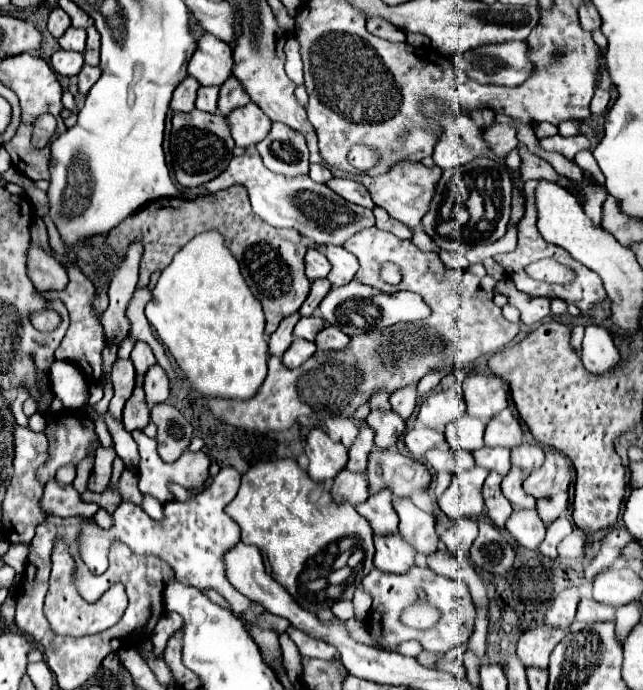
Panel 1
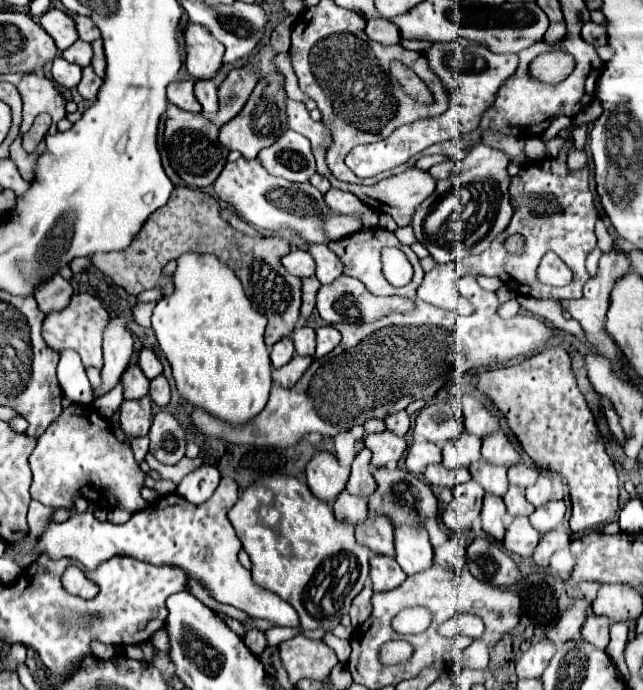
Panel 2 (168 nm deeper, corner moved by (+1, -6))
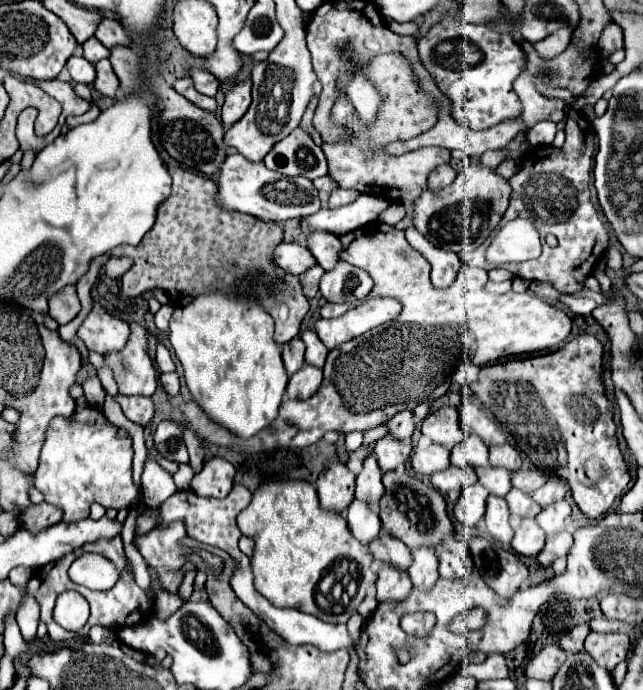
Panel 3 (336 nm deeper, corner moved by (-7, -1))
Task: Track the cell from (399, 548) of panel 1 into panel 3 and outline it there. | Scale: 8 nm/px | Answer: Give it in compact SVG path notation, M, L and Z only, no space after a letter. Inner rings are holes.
M382 565L376 581L376 599L382 601L402 601L408 597L412 589L412 581L408 573L400 573L400 569L392 569L392 565Z

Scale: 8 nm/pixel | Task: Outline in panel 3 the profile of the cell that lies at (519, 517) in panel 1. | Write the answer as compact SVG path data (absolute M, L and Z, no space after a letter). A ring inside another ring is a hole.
M510 513L510 526L514 531L511 547L524 557L536 557L544 547L544 531L536 523L536 517L520 517Z

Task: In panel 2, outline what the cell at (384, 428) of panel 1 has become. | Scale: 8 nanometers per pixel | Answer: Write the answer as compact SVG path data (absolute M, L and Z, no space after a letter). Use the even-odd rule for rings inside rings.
M388 430L366 436L364 444L372 452L372 466L376 468L382 468L390 462L398 462L406 450L406 440Z

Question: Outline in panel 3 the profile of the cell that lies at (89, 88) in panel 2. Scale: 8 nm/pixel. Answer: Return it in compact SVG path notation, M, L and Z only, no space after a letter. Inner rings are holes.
M102 59L96 63L96 79L94 79L94 89L106 97L116 97L118 95L118 77L112 71L112 65L108 59Z

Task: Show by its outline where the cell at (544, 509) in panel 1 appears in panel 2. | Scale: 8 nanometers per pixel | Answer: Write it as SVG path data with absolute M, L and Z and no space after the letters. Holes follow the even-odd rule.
M562 500L560 502L548 502L548 504L534 510L534 514L530 516L530 522L540 534L546 534L562 522L564 512L566 512L566 506Z

